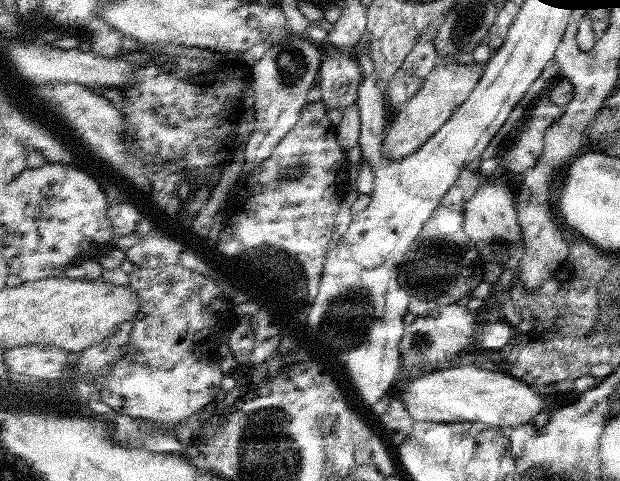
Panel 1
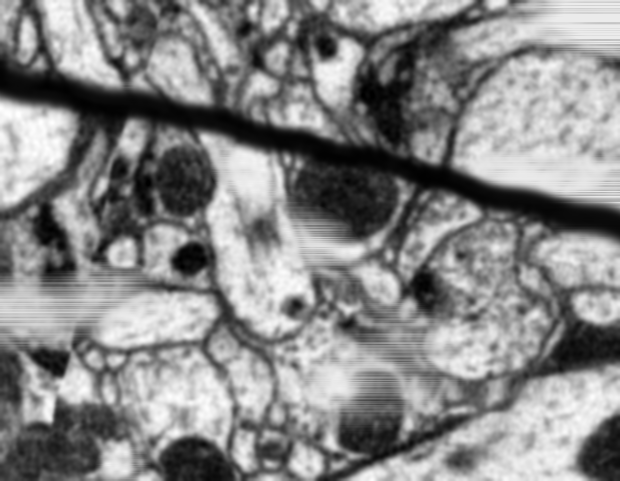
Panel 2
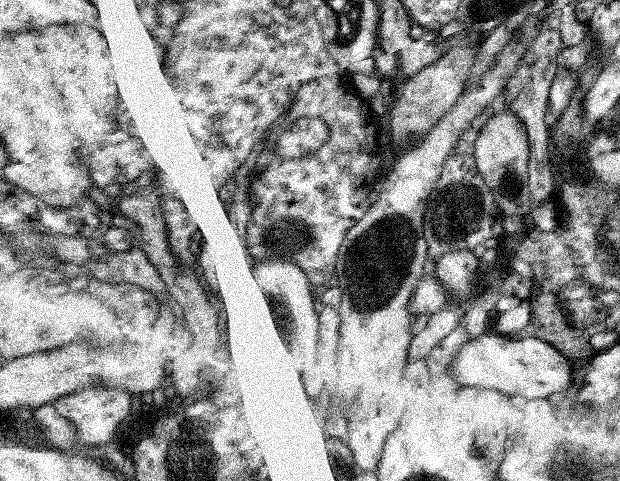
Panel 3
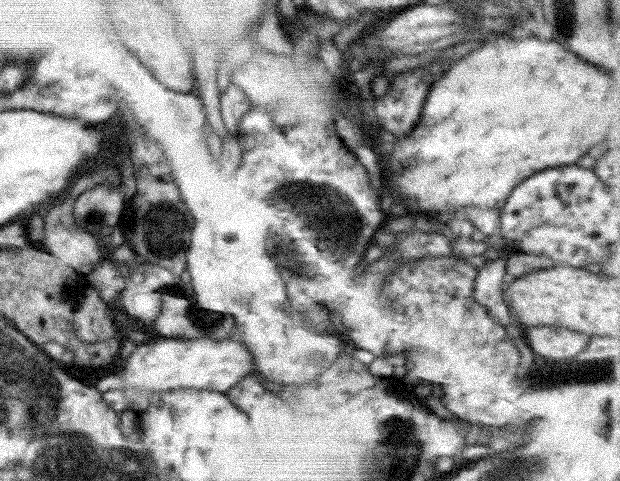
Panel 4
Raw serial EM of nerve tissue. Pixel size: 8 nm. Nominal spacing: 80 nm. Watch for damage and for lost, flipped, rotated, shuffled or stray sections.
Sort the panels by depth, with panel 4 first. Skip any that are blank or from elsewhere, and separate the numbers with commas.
4, 2, 1, 3

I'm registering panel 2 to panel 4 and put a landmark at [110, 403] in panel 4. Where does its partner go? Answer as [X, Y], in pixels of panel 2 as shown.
[89, 362]

